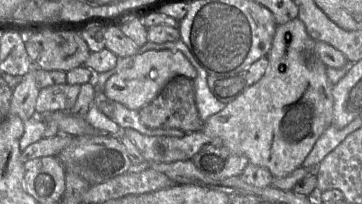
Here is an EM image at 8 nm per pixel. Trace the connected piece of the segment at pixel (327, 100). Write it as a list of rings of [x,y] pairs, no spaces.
[[[298,17],[277,25],[271,49],[266,55],[268,66],[264,75],[227,103],[223,110],[210,116],[203,123],[201,130],[210,137],[220,138],[222,146],[234,154],[246,156],[249,163],[267,168],[274,178],[285,177],[300,167],[333,120],[333,85],[326,73],[327,66],[315,53],[315,42]]]

